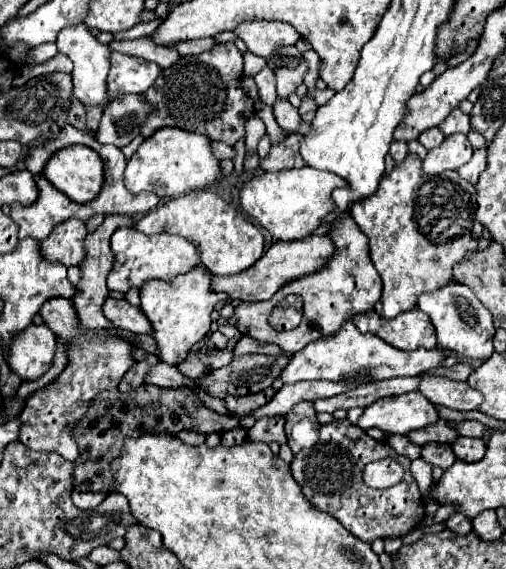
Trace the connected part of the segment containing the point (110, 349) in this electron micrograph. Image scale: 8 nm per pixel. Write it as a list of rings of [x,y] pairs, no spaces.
[[[51,298],[47,300],[39,314],[43,316],[45,324],[63,340],[69,344],[69,364],[67,368],[59,374],[55,382],[45,386],[43,390],[35,392],[31,398],[27,398],[25,408],[19,416],[21,420],[21,432],[19,432],[19,442],[23,442],[29,450],[51,450],[59,452],[65,460],[75,462],[79,458],[79,448],[77,442],[71,434],[71,426],[77,424],[77,420],[87,412],[89,402],[95,394],[103,390],[117,388],[121,382],[123,374],[131,368],[133,364],[133,346],[121,338],[107,338],[103,330],[91,332],[87,336],[81,334],[79,330],[79,318],[77,312],[67,298]]]

